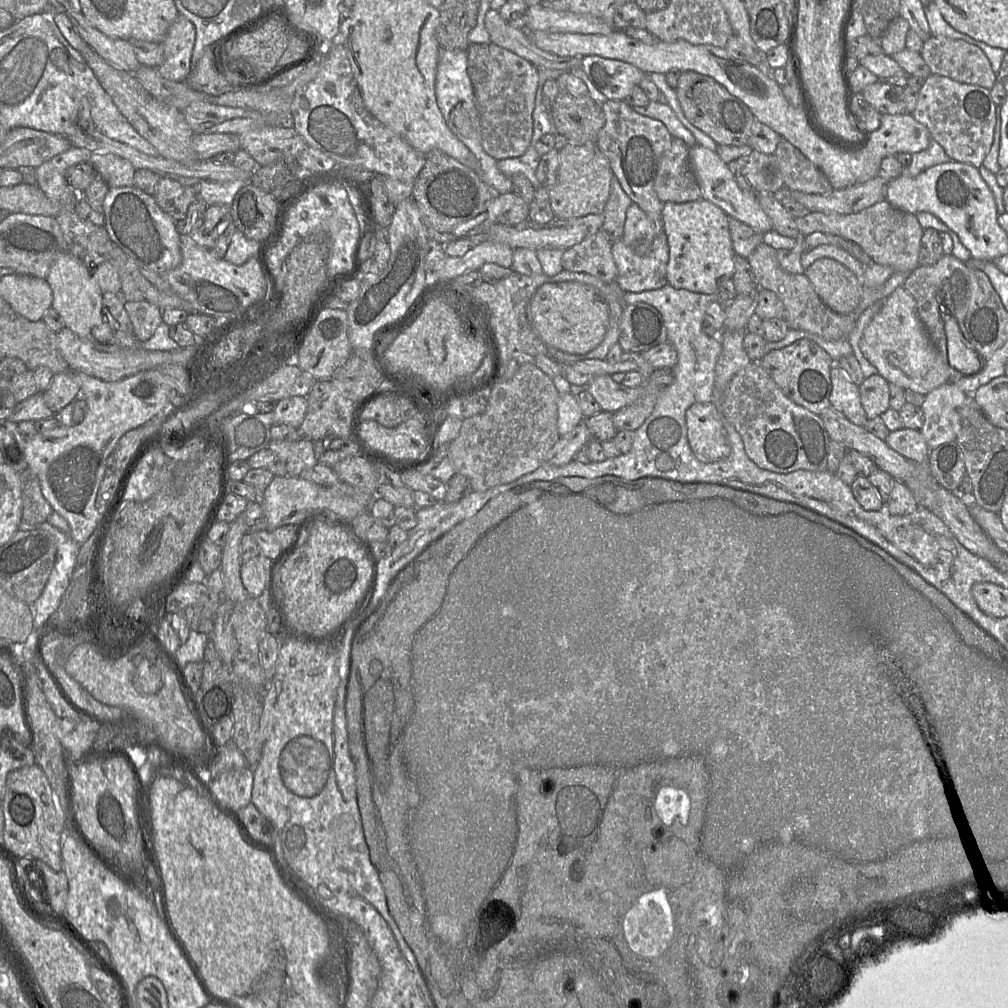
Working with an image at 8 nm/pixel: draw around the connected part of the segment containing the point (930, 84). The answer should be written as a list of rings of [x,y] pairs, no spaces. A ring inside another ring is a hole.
[[[931,74],[919,89],[912,116],[927,127],[932,140],[942,146],[952,160],[979,168],[994,140],[995,108],[989,89]]]

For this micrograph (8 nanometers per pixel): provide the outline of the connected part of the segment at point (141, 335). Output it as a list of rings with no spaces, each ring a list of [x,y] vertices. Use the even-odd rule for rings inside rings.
[[[146,300],[125,302],[125,309],[133,325],[133,334],[140,343],[149,340],[163,322],[162,310]]]

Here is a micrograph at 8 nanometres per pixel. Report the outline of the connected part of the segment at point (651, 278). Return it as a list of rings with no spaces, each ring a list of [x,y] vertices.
[[[661,224],[661,233],[659,233],[653,241],[651,250],[644,256],[636,254],[630,247],[628,247],[623,240],[620,238],[613,243],[612,254],[615,261],[615,264],[618,269],[618,275],[616,278],[616,282],[619,287],[624,292],[642,292],[648,290],[659,289],[665,285],[667,285],[667,277],[666,277],[666,268],[669,260],[669,247],[667,244],[667,238],[662,229]]]

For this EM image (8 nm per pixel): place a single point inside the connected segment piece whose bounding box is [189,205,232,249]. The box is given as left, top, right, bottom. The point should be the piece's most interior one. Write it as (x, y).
(217, 218)

